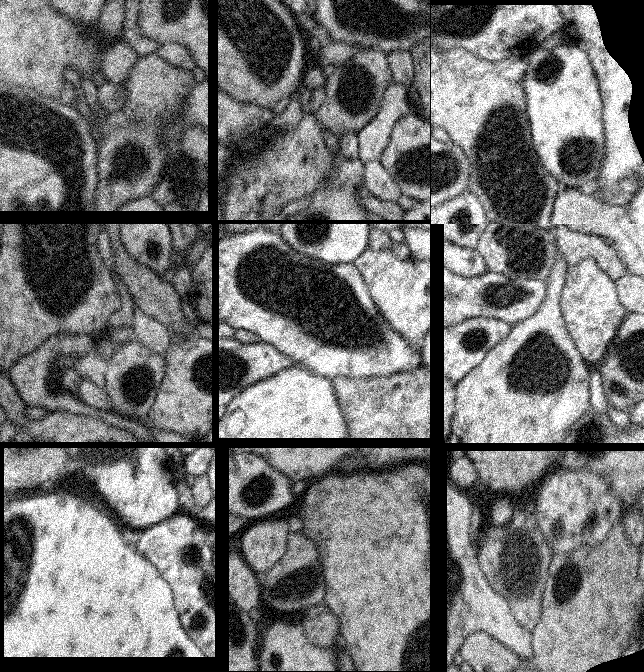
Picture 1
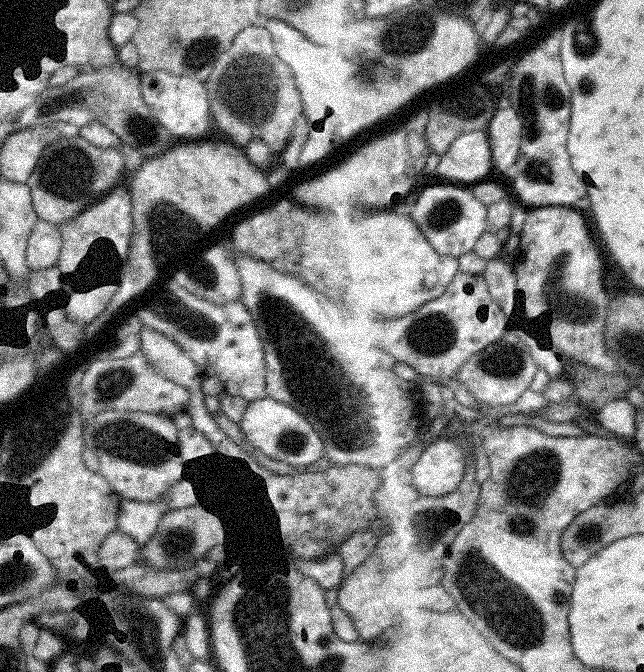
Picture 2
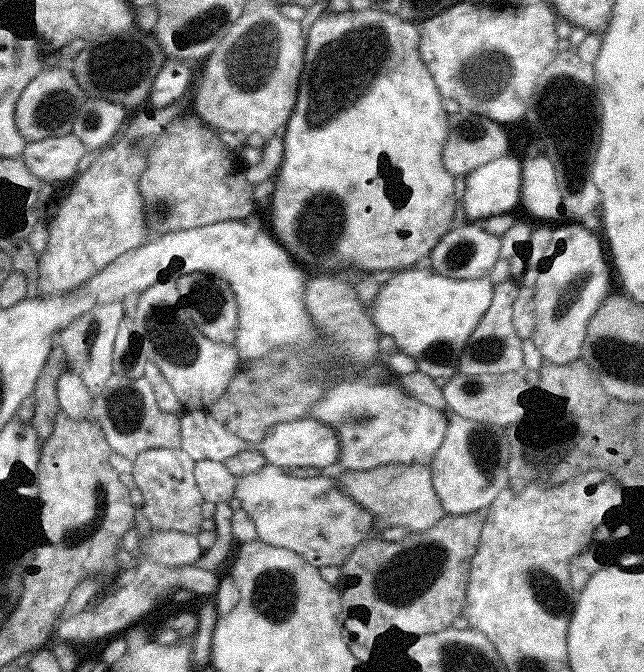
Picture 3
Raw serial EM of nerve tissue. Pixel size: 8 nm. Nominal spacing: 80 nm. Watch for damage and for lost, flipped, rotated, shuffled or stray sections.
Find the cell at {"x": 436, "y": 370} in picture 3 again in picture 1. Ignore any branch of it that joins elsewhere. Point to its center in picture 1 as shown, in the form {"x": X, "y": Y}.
{"x": 293, "y": 423}

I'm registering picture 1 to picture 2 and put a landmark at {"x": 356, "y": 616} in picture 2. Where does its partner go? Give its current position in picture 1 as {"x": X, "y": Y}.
{"x": 163, "y": 69}

